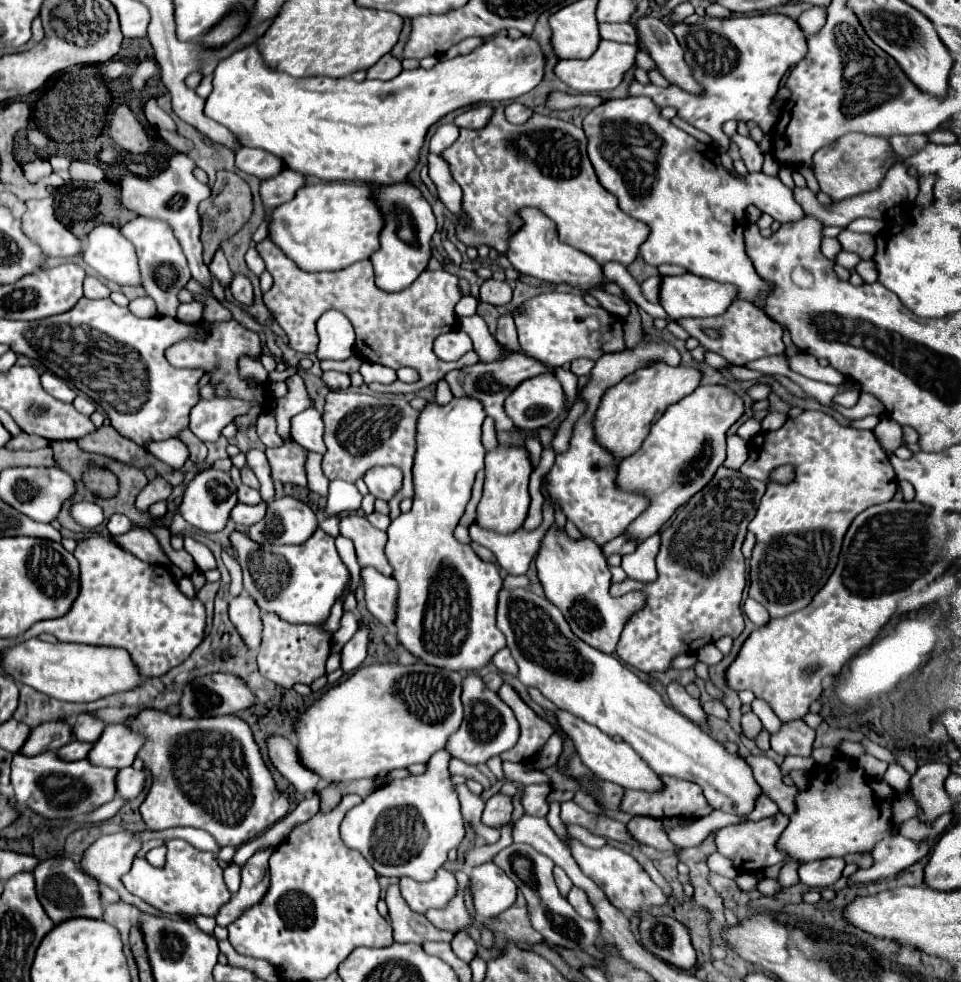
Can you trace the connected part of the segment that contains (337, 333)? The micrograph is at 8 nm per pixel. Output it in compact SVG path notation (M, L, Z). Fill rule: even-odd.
M329 310L317 321L316 330L319 337L318 359L344 361L354 354L356 336L345 315Z

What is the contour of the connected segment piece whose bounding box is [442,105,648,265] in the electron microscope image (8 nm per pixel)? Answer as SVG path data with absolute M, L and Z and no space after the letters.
M498 105L490 123L484 129L460 129L460 137L442 151L442 159L448 163L454 181L460 183L464 191L464 211L470 217L470 223L458 225L458 239L468 247L490 245L498 253L506 251L506 241L510 231L516 231L522 221L516 211L520 207L538 207L558 225L558 235L562 243L572 245L578 251L584 251L600 265L608 261L618 261L630 265L640 251L640 245L648 239L648 225L626 215L618 207L618 199L608 193L596 177L596 171L586 153L586 135L580 127L568 121L558 121L556 117L544 117L534 113L526 123L512 125L504 119L504 105Z

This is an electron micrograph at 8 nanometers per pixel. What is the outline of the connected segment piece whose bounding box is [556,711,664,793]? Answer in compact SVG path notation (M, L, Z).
M558 711L556 715L558 715L558 721L560 721L564 733L568 733L570 739L574 741L582 763L592 771L592 775L598 781L610 781L624 789L636 789L636 791L648 791L648 793L662 791L662 787L664 787L662 779L642 761L642 757L626 741L616 743L612 737L604 735L596 725L590 725L590 723L574 717L568 711Z

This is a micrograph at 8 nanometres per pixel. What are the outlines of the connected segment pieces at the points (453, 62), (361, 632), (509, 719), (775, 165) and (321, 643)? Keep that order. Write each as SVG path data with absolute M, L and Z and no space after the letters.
M502 37L502 43L498 39L488 39L484 45L480 45L478 49L474 49L472 53L468 55L460 55L460 57L454 57L454 59L446 59L446 61L438 61L432 69L422 69L422 67L416 67L416 69L404 69L400 75L396 75L394 79L390 81L380 81L380 79L364 79L362 83L356 83L352 81L350 77L346 79L330 79L330 77L312 77L312 79L292 79L290 75L286 73L274 73L270 71L264 61L260 59L260 53L256 49L256 45L250 45L248 49L244 51L238 51L230 57L226 57L224 61L218 63L218 67L214 69L214 89L210 93L210 97L206 99L206 115L212 117L214 121L222 123L224 127L228 127L236 137L238 141L244 145L244 147L260 147L264 151L270 151L278 157L282 157L282 161L286 163L286 167L290 167L292 171L296 173L302 173L302 175L312 175L312 177L318 177L322 181L374 181L374 183L384 183L384 185L390 185L390 183L398 183L398 181L404 181L408 177L408 173L418 165L420 161L420 149L424 145L424 137L430 129L430 125L434 125L436 121L440 121L444 115L448 115L450 111L456 111L460 107L466 107L466 105L474 105L474 103L480 103L480 101L486 101L486 103L492 103L492 101L508 101L508 99L516 99L524 93L528 93L530 89L534 89L540 79L544 75L544 55L538 47L536 41L532 41L530 37L520 37L516 41L508 39L508 37Z
M360 619L358 631L342 649L342 671L344 673L354 673L360 667L360 663L366 659L368 635L370 635L370 627Z
M470 673L462 683L462 705L464 705L464 721L460 729L450 737L448 751L452 757L458 757L470 765L484 763L486 759L508 751L518 741L518 721L512 709L498 697L498 693L490 691L478 673Z
M772 153L764 155L764 163L762 166L762 172L771 175L777 176L779 172L780 164L776 160L775 156Z
M264 613L262 623L264 631L262 631L262 645L258 651L258 669L266 679L274 681L280 687L292 689L296 683L310 685L314 679L326 673L326 659L332 647L332 633L326 631L322 623L292 625L272 613Z

